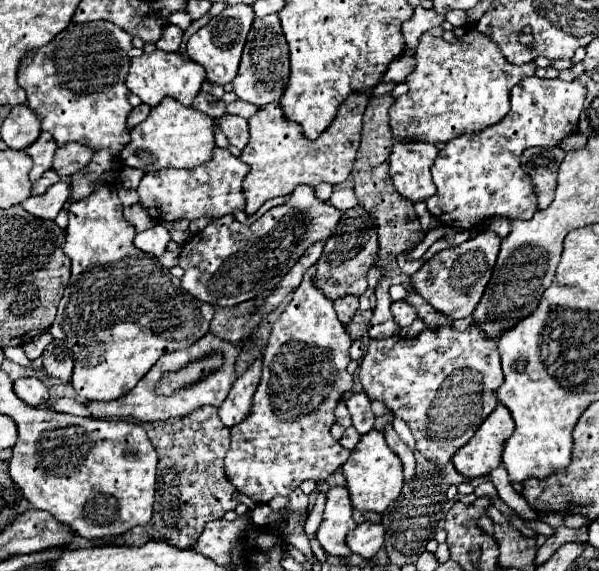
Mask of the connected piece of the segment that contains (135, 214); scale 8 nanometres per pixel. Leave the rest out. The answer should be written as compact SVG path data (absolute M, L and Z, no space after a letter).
M137 203L137 205L131 205L131 207L125 207L125 209L123 209L123 215L125 215L125 219L127 219L137 231L145 231L145 229L149 229L149 227L155 225L155 221L145 213L145 209L141 209L139 203Z

